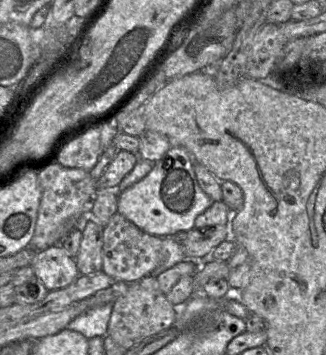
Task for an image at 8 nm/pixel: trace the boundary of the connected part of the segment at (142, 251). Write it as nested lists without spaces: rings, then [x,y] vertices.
[[[118,212],[104,226],[102,241],[102,272],[116,284],[135,282],[150,275],[161,261],[162,237],[145,233]]]

